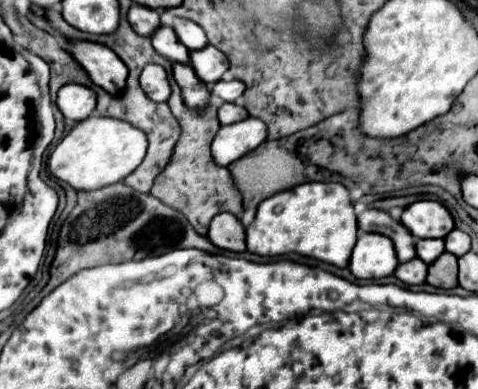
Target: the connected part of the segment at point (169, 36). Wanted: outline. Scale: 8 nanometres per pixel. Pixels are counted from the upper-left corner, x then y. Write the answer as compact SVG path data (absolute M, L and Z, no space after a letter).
M159 27L153 35L151 35L153 47L157 53L161 53L163 57L167 57L171 63L189 63L189 49L183 47L183 43L179 43L177 35L169 29L169 27Z

